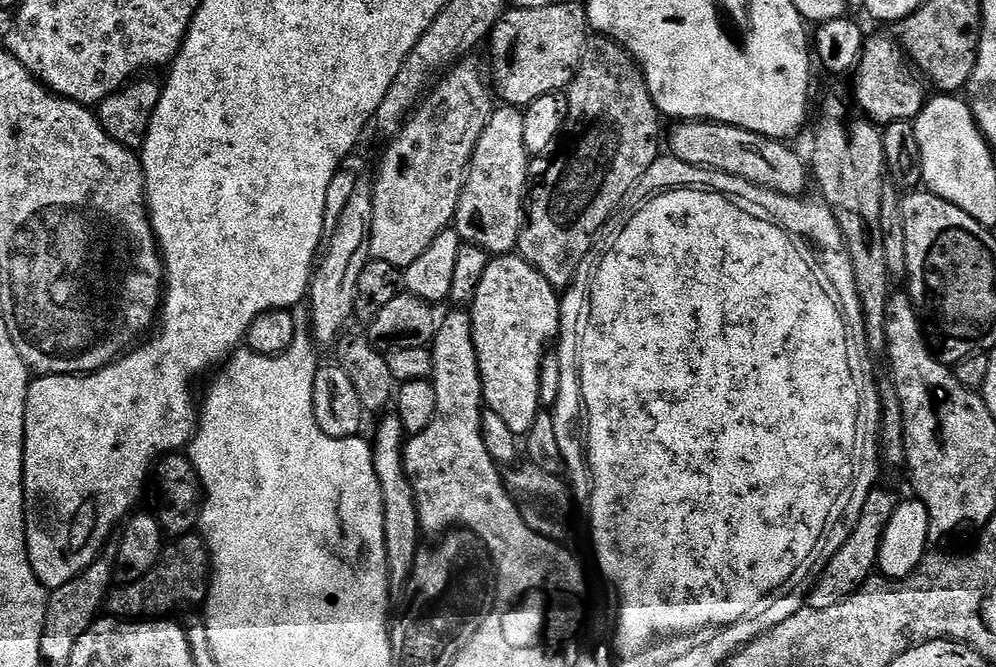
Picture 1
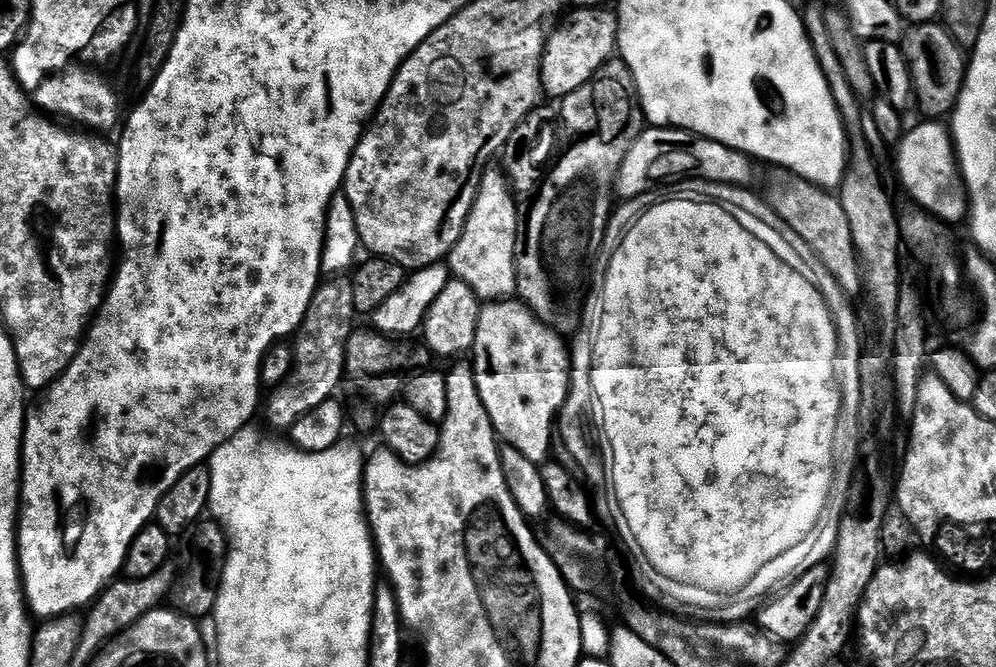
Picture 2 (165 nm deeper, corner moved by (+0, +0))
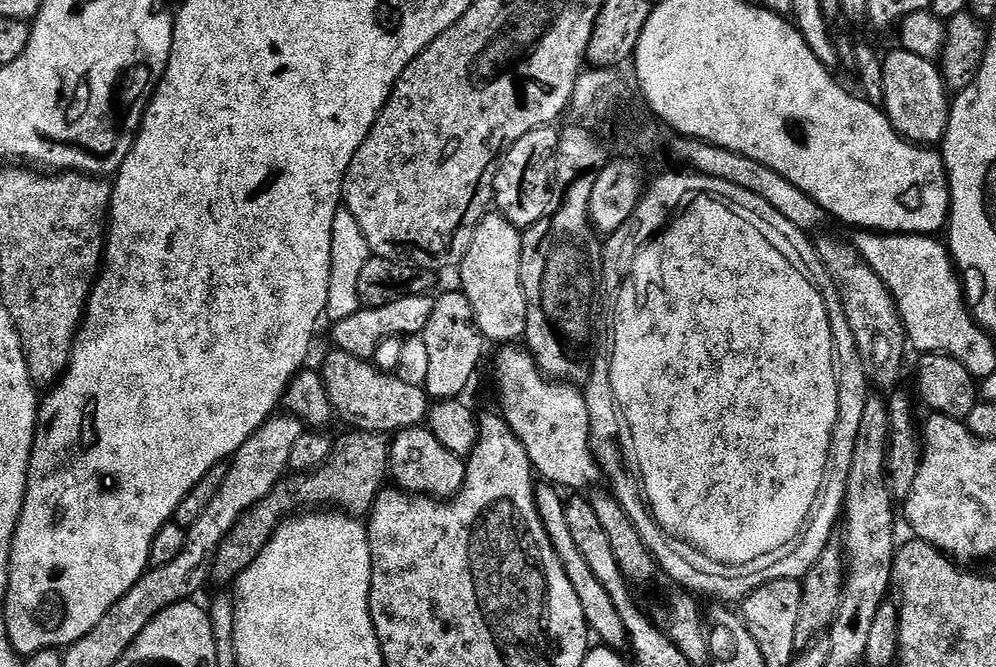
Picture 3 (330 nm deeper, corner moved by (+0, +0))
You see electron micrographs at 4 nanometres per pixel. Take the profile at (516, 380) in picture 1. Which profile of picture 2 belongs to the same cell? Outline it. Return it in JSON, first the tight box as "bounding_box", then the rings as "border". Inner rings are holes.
{"bounding_box":[470,298,572,465],"border":[[[503,298],[481,307],[470,353],[478,394],[497,437],[539,465],[549,459],[551,430],[557,427],[568,394],[572,357],[564,340],[561,333],[544,323],[523,300]]]}

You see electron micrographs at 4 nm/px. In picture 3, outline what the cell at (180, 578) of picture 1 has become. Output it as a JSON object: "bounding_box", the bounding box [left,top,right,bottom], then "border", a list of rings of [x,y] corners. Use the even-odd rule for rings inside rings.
{"bounding_box":[211,430,390,586],"border":[[[348,430],[345,433],[340,441],[337,439],[333,443],[330,458],[322,467],[303,474],[285,475],[284,479],[278,482],[278,486],[274,486],[274,490],[270,494],[266,494],[266,498],[262,498],[262,502],[258,502],[249,512],[245,512],[239,524],[234,526],[234,530],[230,530],[230,534],[216,552],[216,557],[212,563],[211,579],[213,581],[217,580],[220,586],[235,585],[236,581],[240,579],[240,575],[254,562],[254,558],[258,558],[258,554],[262,554],[266,550],[270,538],[280,529],[281,524],[305,510],[339,509],[339,511],[350,516],[367,517],[368,513],[372,511],[378,494],[385,487],[390,476],[388,467],[389,441],[378,432]]]}

